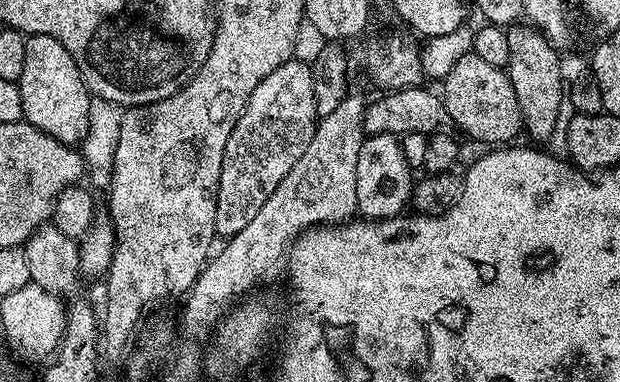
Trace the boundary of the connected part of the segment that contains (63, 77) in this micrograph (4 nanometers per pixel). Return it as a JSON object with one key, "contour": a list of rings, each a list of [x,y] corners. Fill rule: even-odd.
{"contour":[[[31,35],[26,43],[26,64],[22,66],[18,86],[21,93],[23,120],[46,131],[54,139],[76,147],[84,140],[88,129],[88,116],[93,94],[80,77],[78,63],[50,35]]]}

